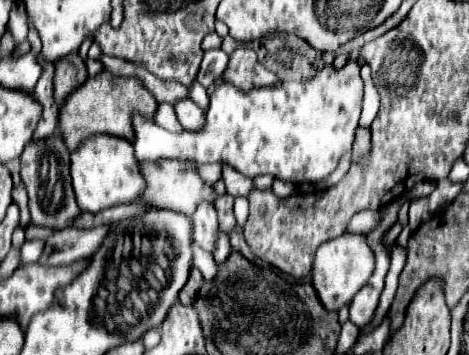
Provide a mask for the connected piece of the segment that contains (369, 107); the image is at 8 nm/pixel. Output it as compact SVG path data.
M364 65L362 67L362 81L364 81L364 105L362 105L362 117L360 117L360 125L362 127L370 127L372 119L376 117L378 109L380 109L380 95L376 91L376 85L372 81L370 75L370 67Z

